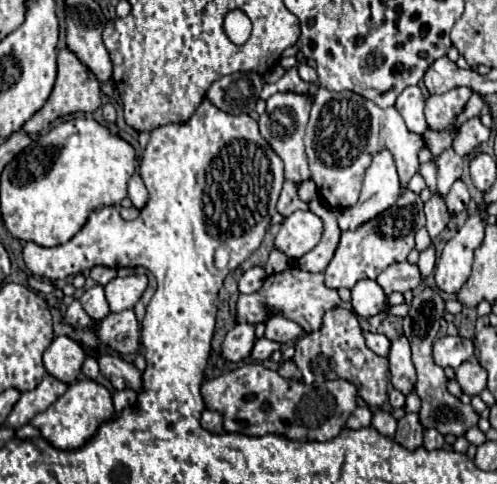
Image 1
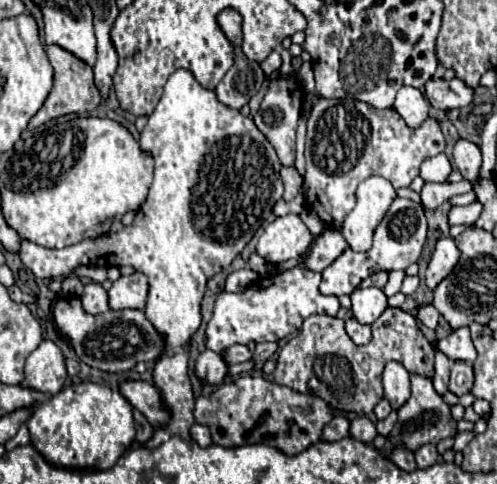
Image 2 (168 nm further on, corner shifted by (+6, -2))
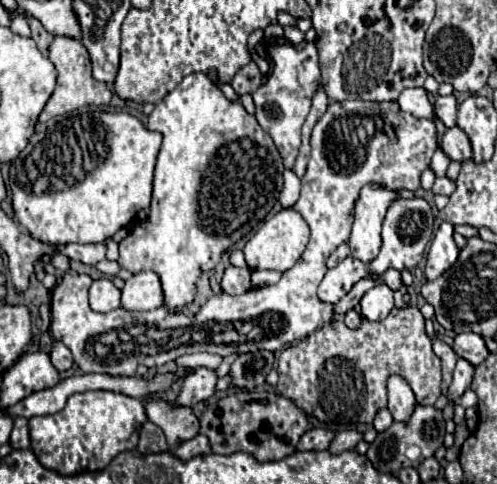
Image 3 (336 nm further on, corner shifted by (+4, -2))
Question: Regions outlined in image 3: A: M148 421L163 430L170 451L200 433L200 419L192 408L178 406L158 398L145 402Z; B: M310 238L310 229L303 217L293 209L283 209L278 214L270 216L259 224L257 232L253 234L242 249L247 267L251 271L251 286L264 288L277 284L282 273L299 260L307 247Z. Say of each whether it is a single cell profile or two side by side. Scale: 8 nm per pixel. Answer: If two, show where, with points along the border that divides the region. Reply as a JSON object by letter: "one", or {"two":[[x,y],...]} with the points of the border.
{"A":"one","B":{"two":[[251,271],[255,269],[272,269],[282,272]]}}

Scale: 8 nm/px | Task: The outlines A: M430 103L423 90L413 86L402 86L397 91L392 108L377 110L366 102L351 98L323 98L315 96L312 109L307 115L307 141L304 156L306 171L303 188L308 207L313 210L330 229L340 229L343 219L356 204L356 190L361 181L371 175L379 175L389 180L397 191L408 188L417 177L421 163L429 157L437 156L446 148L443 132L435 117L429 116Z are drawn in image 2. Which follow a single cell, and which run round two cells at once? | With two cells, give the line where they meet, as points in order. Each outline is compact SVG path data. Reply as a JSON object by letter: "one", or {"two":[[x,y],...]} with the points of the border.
{"A":{"two":[[392,108],[410,127],[416,127],[429,117]]}}

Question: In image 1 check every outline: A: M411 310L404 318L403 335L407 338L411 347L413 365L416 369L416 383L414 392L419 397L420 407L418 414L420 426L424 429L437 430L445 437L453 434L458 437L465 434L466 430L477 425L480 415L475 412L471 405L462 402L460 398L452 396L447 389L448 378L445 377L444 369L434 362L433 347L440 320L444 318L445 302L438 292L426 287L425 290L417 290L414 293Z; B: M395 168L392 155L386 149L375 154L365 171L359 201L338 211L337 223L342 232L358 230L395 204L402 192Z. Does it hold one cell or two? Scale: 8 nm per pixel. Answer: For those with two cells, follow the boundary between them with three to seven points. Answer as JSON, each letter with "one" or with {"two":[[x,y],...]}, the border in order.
{"A":"one","B":"one"}

